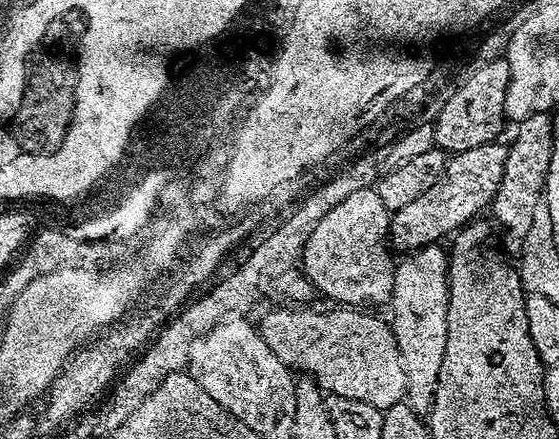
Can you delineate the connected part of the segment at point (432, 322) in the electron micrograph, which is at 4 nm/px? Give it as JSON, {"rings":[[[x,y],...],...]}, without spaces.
{"rings":[[[435,243],[421,249],[414,249],[403,254],[404,257],[395,262],[394,287],[392,288],[392,317],[390,324],[392,334],[398,343],[398,351],[402,359],[402,367],[406,371],[406,402],[416,414],[427,415],[432,412],[432,404],[436,398],[436,388],[440,382],[442,359],[446,355],[446,339],[448,338],[448,258],[450,256],[443,244]]]}

